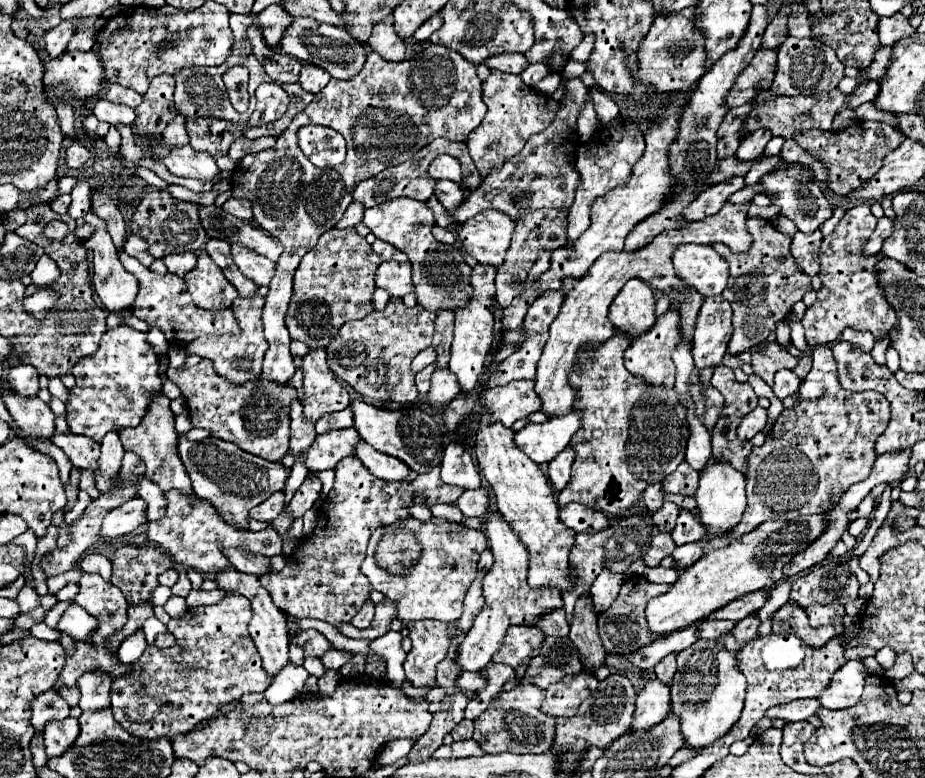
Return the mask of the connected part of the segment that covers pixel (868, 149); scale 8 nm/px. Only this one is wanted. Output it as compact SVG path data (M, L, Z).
M856 122L840 132L820 132L820 130L804 130L796 134L796 140L814 156L830 156L830 190L844 196L860 188L868 182L882 166L882 160L888 152L896 150L906 136L890 124L884 122Z

